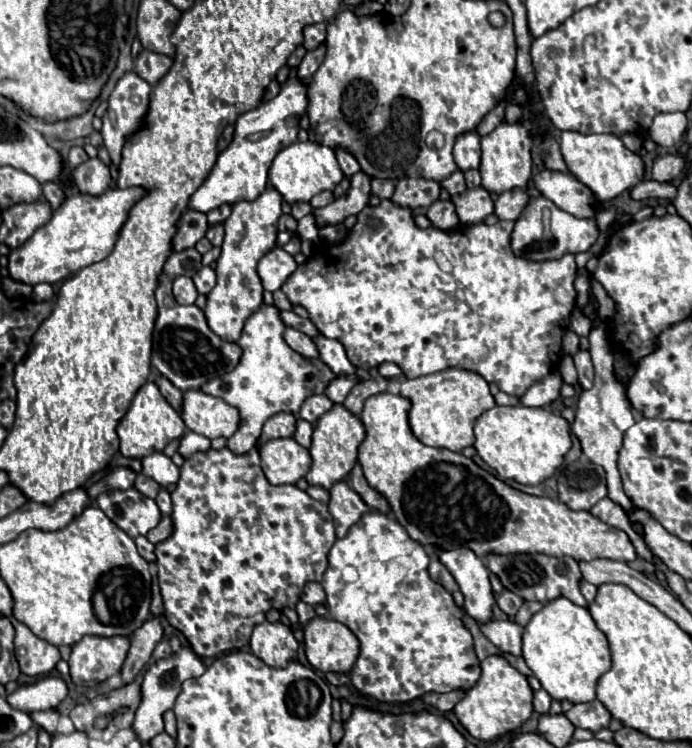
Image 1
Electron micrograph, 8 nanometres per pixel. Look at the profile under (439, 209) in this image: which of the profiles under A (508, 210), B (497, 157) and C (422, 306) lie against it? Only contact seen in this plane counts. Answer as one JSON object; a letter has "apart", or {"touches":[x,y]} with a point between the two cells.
{"A":"apart","B":"apart","C":{"touches":[444,230]}}

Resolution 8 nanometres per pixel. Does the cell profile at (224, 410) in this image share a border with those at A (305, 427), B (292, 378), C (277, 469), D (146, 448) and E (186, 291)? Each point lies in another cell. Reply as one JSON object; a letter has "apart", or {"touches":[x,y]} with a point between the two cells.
{"A":"apart","B":{"touches":[228,404]},"C":"apart","D":{"touches":[182,420]},"E":"apart"}

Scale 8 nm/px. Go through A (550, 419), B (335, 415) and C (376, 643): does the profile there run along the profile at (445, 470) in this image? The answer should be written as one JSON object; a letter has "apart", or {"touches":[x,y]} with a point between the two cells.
{"A":{"touches":[500,478]},"B":{"touches":[364,437]},"C":{"touches":[408,534]}}

